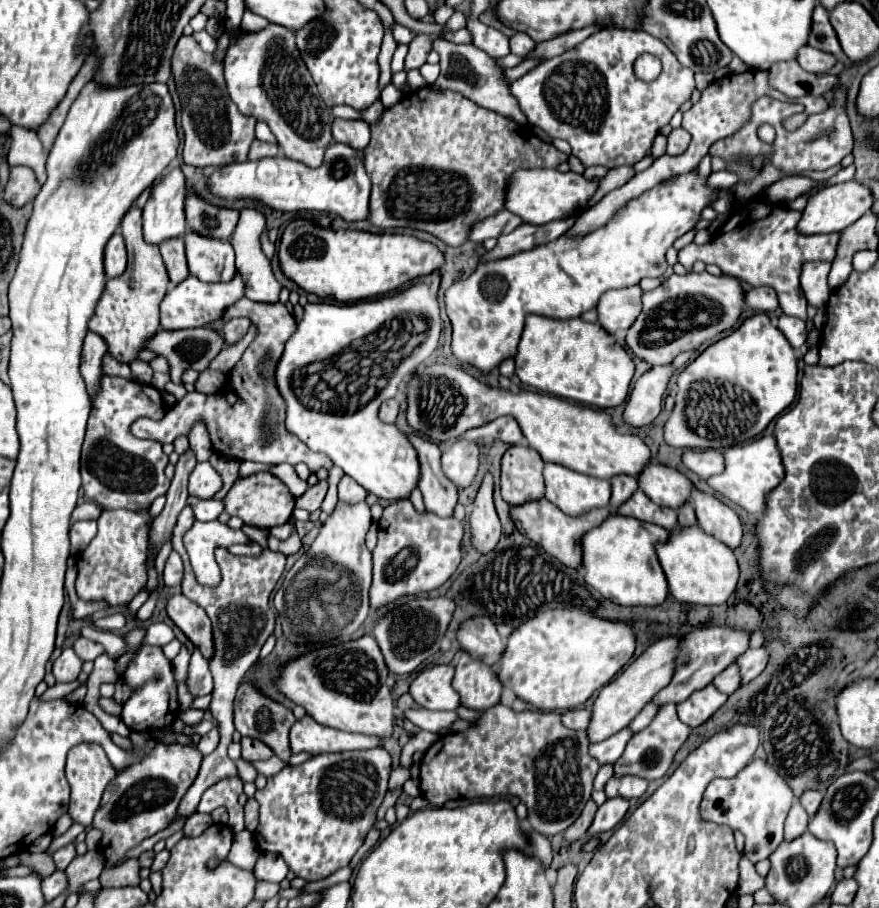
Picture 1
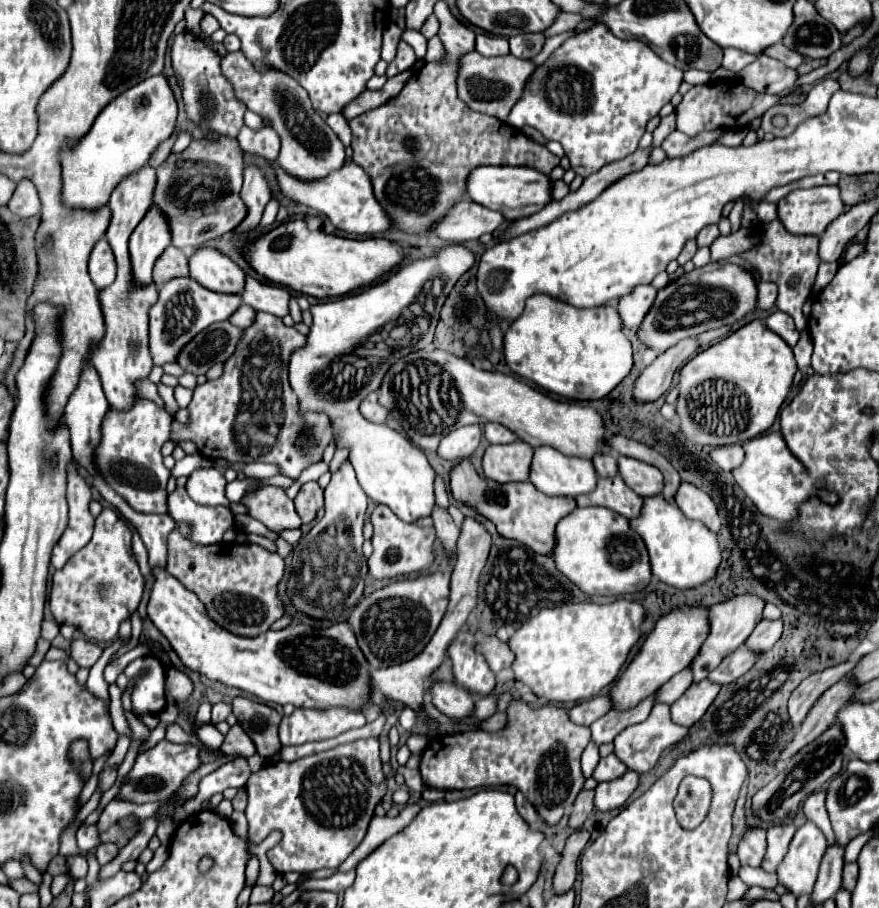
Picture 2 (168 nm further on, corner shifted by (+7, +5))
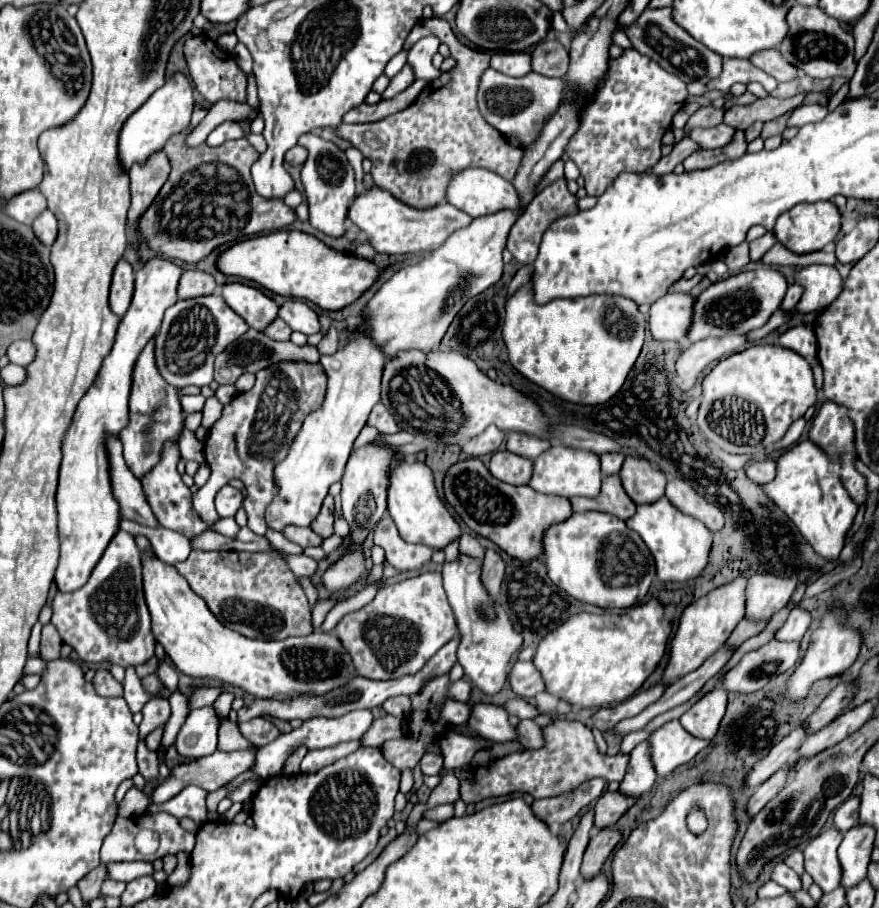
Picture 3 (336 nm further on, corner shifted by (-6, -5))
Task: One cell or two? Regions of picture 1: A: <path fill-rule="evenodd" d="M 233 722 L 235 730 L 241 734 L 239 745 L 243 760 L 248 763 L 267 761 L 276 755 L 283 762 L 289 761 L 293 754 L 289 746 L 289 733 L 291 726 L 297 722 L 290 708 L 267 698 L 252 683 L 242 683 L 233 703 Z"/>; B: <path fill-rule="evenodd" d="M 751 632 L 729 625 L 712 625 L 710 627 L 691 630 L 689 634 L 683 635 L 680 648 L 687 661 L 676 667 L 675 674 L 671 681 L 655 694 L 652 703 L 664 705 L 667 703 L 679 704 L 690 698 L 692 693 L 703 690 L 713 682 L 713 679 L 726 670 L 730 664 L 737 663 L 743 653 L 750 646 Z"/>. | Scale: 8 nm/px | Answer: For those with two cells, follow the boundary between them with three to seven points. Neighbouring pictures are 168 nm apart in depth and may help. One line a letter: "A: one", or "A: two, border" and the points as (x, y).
A: two, border (241, 736), (248, 735), (262, 741), (275, 754)
B: one

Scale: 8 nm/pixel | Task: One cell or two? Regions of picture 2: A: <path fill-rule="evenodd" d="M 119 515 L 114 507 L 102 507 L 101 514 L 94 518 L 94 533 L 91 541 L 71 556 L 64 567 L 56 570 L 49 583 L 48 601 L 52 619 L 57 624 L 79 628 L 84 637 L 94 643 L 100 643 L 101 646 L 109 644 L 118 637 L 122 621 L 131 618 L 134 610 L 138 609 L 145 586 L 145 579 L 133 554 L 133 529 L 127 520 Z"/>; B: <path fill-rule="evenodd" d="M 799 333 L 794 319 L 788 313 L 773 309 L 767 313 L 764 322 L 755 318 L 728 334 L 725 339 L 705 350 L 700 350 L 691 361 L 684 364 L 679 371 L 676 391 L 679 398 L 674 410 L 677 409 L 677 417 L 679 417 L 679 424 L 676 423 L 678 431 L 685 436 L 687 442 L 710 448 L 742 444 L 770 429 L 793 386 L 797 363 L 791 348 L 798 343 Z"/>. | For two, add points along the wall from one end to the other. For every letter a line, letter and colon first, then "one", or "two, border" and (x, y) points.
A: one
B: two, border (765, 321), (764, 323), (772, 331), (776, 332), (792, 347)

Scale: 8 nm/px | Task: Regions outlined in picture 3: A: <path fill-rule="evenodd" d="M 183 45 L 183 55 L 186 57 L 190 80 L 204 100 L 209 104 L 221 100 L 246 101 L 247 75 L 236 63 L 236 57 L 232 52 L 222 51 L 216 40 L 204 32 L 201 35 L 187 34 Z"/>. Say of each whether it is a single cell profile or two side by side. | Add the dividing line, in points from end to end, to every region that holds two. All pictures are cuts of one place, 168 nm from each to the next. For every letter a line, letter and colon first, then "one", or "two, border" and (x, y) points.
A: one

